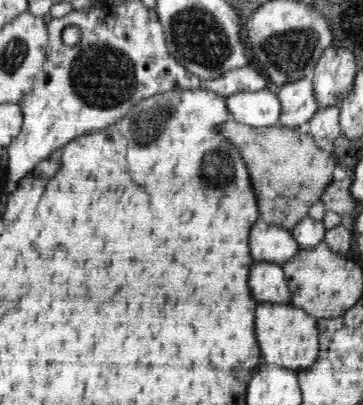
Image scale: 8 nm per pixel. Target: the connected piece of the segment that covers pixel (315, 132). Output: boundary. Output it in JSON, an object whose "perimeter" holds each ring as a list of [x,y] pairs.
{"perimeter":[[[339,106],[319,108],[307,123],[305,128],[319,148],[332,148],[335,139],[341,135],[339,115]]]}

